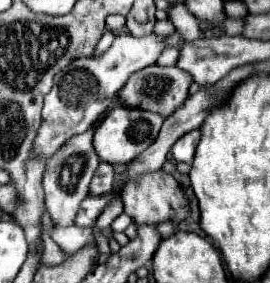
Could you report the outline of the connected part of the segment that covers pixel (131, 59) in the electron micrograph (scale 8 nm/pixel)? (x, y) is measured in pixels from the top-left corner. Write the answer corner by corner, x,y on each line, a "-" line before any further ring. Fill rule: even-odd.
118,34
114,44
100,56
78,58
54,76
54,86
44,98
42,126
36,136
34,150
42,156
52,156
68,138
92,128
112,104
116,92
126,84
126,78
150,64
156,64
160,52
166,48
166,36
150,34
134,38
132,34

